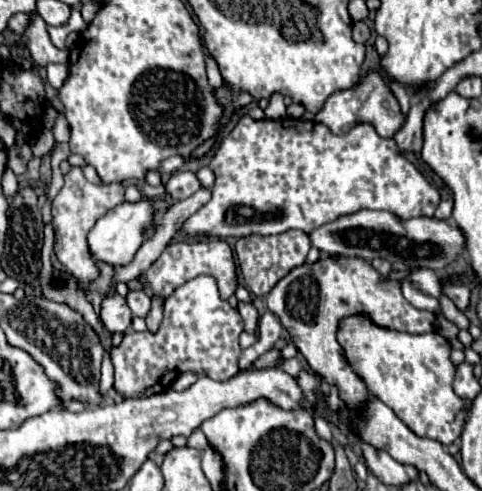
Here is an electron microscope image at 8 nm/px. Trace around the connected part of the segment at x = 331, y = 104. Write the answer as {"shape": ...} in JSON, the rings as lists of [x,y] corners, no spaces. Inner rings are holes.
{"shape":[[[371,71],[367,77],[363,77],[363,81],[357,87],[333,93],[327,99],[327,103],[323,105],[323,109],[315,115],[315,121],[327,125],[337,135],[343,135],[351,127],[355,127],[357,123],[365,123],[367,121],[367,123],[371,123],[377,129],[377,133],[381,137],[393,137],[397,133],[397,129],[403,125],[405,117],[401,115],[399,103],[393,97],[393,93],[389,91],[385,79],[377,71]]]}

